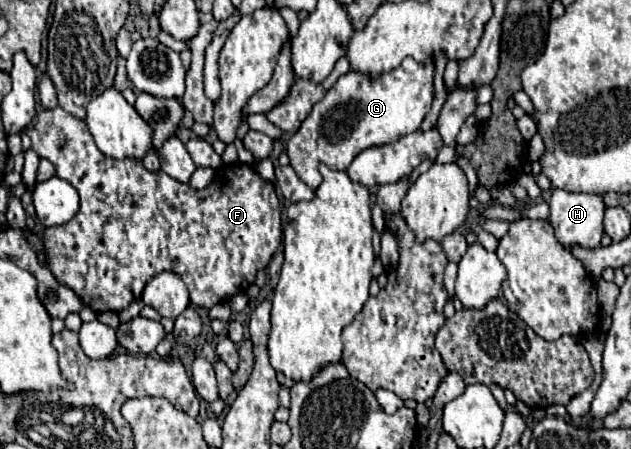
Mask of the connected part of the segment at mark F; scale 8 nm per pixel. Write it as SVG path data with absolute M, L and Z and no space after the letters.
M61 106L41 110L27 134L39 158L47 158L55 166L57 176L67 180L81 196L81 208L73 220L45 228L45 246L53 276L69 286L93 312L125 310L141 298L145 284L163 270L171 270L183 278L193 306L211 308L217 302L227 302L237 292L245 292L255 282L257 270L267 268L281 244L281 210L275 188L263 182L247 164L225 164L217 168L211 186L193 190L189 184L169 178L163 170L145 170L139 158L105 158L97 150L87 124Z

